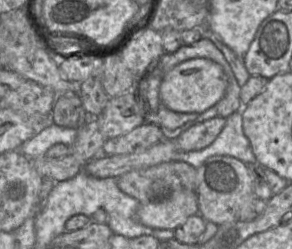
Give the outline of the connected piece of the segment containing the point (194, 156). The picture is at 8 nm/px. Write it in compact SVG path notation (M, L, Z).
M241 110L226 118L223 130L208 147L198 151L178 151L173 161L183 161L197 169L206 159L215 155L231 156L245 164L257 162L250 141L243 131Z

